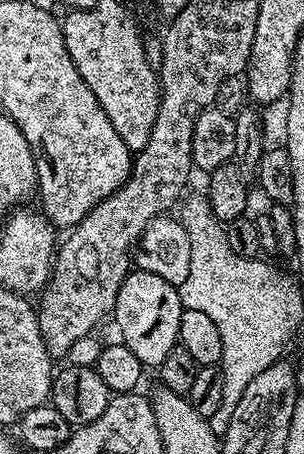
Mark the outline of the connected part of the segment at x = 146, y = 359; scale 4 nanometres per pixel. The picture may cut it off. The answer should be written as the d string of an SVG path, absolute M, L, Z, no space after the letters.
M135 268L120 283L120 295L116 295L112 321L118 324L121 344L126 345L143 367L157 367L164 363L168 351L178 344L182 300L177 288L169 285L160 275Z

